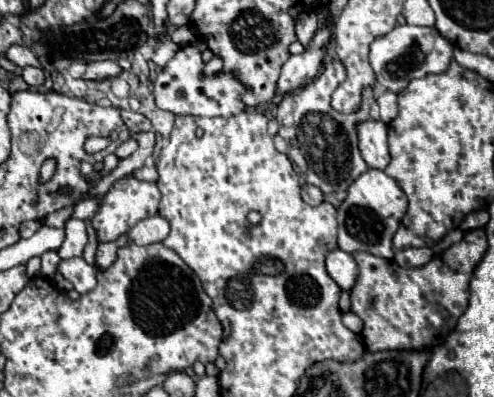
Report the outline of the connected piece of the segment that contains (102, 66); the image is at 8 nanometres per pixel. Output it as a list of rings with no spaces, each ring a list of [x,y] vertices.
[[[112,60],[96,61],[88,64],[82,78],[86,78],[86,80],[104,80],[104,78],[114,78],[120,72],[122,72],[122,68]]]

